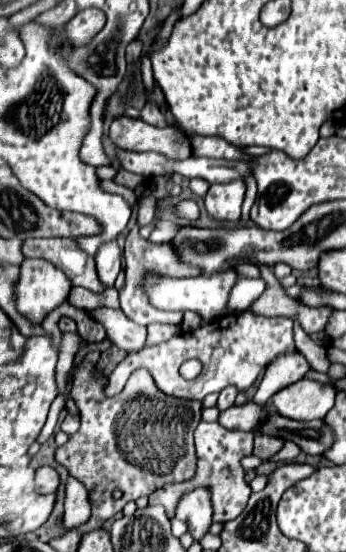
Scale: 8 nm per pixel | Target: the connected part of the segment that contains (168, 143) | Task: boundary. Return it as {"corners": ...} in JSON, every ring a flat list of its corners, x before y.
{"corners":[[119,116,113,120,109,138,117,148,133,152,159,152,171,160,183,160,191,156,191,146,179,130,166,126,149,126,141,118]]}

